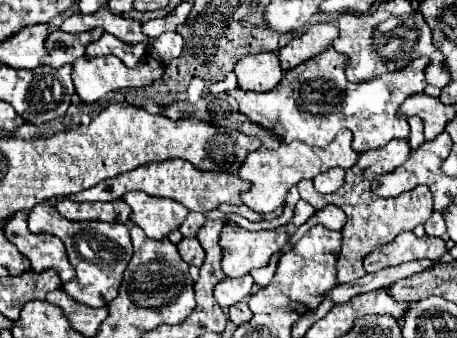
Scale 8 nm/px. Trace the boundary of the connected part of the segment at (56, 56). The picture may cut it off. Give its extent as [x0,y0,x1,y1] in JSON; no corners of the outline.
[43,29,103,67]

